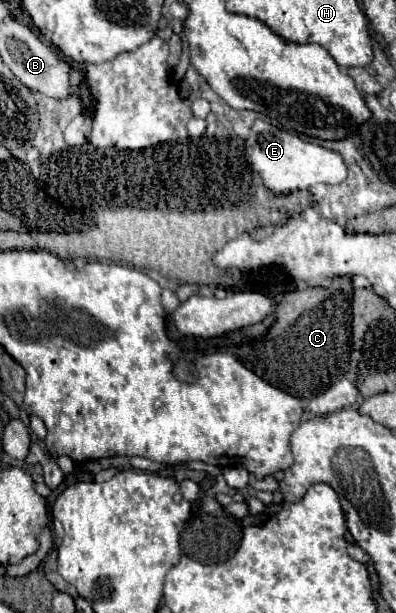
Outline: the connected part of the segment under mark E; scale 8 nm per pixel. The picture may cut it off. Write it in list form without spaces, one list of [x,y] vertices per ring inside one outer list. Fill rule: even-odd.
[[[256,120],[250,128],[250,136],[246,138],[246,156],[260,174],[264,186],[276,196],[288,196],[294,190],[314,188],[316,184],[340,184],[348,172],[340,154],[330,152],[318,144],[304,142],[298,136],[278,130],[276,126],[262,120]]]

